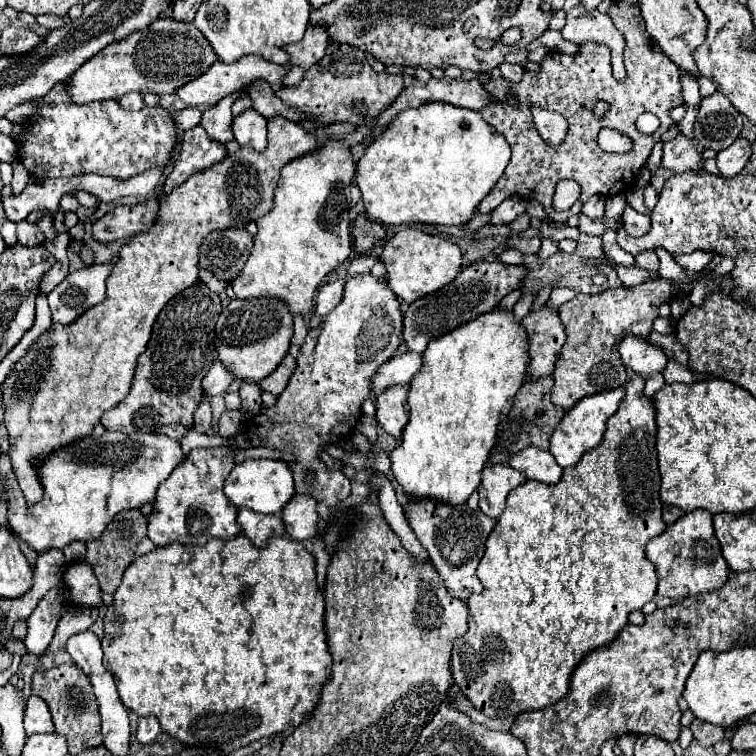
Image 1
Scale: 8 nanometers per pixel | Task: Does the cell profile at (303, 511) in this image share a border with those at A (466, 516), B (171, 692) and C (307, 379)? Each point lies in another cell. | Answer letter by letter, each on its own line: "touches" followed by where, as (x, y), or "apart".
A: apart
B: touches (293, 538)
C: touches (309, 494)

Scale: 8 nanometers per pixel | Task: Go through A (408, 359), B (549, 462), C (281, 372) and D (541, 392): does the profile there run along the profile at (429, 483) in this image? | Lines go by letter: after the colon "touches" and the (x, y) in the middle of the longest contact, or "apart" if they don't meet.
A: touches (418, 370)
B: apart
C: apart
D: touches (504, 419)

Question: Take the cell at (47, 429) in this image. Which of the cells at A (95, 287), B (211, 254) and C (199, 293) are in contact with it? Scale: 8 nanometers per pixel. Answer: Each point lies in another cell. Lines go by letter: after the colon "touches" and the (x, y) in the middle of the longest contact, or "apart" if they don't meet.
A: touches (95, 304)
B: touches (209, 234)
C: touches (144, 351)

